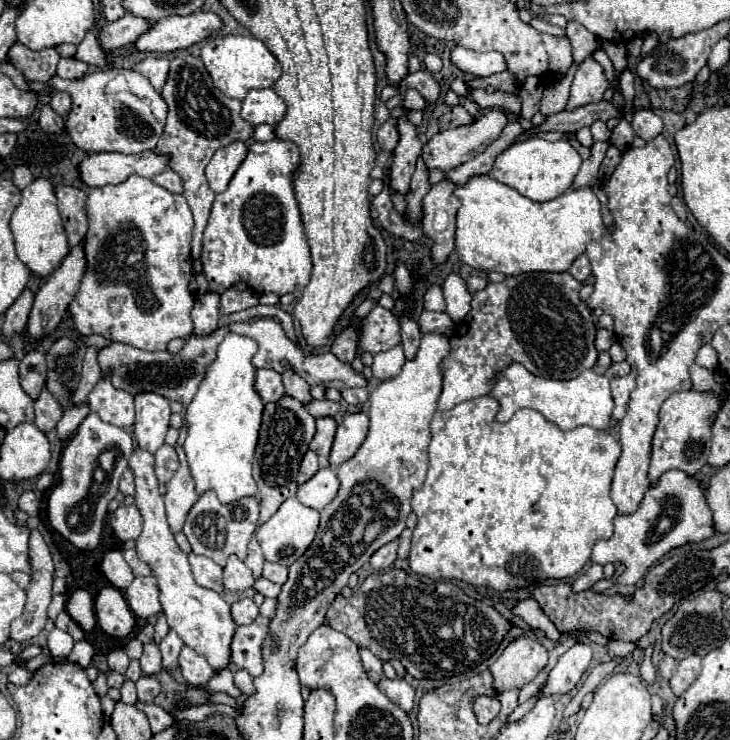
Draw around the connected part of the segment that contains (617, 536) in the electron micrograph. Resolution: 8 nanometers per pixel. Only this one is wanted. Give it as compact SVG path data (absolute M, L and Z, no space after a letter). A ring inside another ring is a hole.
M669 470L657 484L647 490L635 514L615 518L613 536L609 540L595 542L591 562L602 565L604 560L621 560L627 568L617 577L616 582L621 585L637 585L645 570L671 548L683 546L687 542L701 542L705 538L711 538L713 534L711 512L705 504L703 488L699 486L699 482L685 472Z

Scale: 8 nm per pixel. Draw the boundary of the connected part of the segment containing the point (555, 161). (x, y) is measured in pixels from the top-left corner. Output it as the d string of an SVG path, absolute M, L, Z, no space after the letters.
M527 138L523 142L511 144L505 152L501 152L495 160L491 170L493 178L517 188L523 196L535 202L547 202L561 196L565 190L571 188L573 178L581 168L581 156L569 142L549 142L543 138Z

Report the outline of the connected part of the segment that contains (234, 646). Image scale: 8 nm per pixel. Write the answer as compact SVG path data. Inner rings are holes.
M257 616L249 626L237 626L231 640L231 662L237 668L247 670L251 676L259 676L263 672L261 660L261 644L267 636L269 618Z

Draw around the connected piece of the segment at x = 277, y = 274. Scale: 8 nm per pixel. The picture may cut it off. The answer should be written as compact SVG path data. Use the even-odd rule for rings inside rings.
M271 140L271 142L251 142L249 152L231 178L225 192L215 196L209 224L203 234L203 274L209 280L213 292L225 292L235 282L249 284L257 294L301 294L311 278L311 256L309 244L303 230L299 206L293 190L293 172L299 164L299 152L293 142Z

